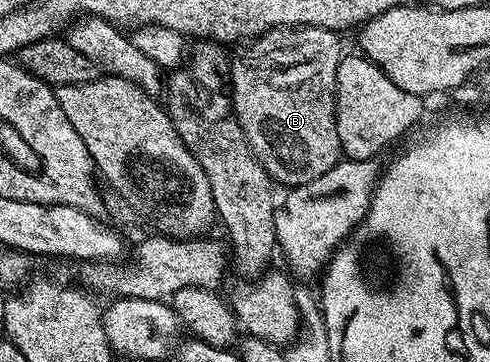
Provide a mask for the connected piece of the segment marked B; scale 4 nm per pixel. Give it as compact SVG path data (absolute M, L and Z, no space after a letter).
M278 26L276 30L267 30L259 37L250 39L246 44L240 45L236 54L230 55L231 64L231 103L235 109L235 119L241 124L241 132L245 132L245 140L249 148L255 154L255 158L265 168L272 183L283 185L283 188L304 186L317 176L325 176L329 168L333 168L341 161L341 151L337 140L337 124L335 123L335 81L337 80L337 68L339 62L345 57L345 49L339 43L340 35L333 30L317 28L316 26Z

